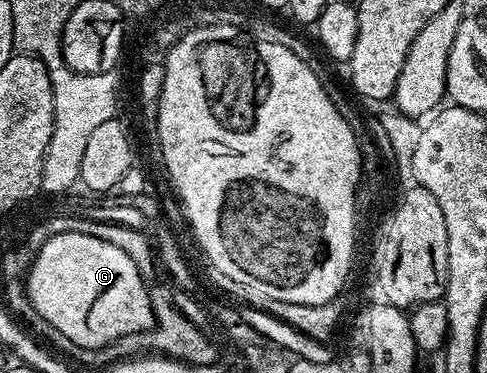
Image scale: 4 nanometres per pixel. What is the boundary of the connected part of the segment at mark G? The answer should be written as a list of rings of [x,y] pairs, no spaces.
[[[79,232],[51,234],[35,254],[25,279],[25,291],[35,312],[83,348],[100,348],[124,334],[139,332],[153,326],[150,287],[142,278],[135,260],[113,244],[108,237],[79,236]]]

